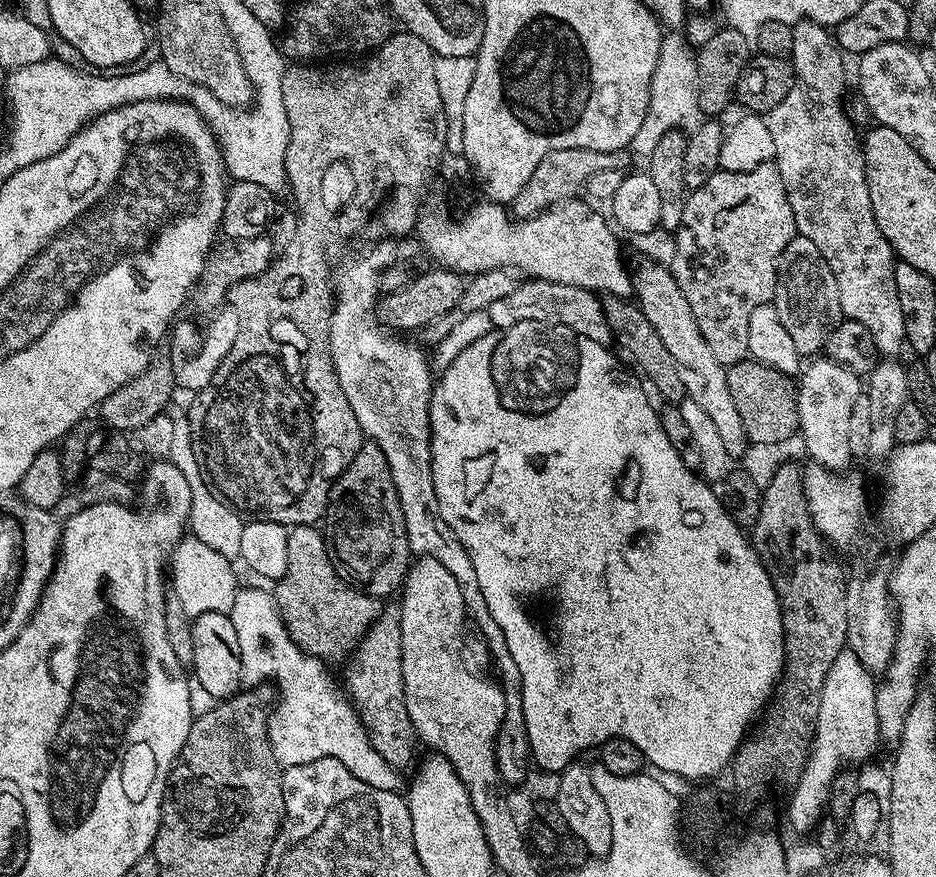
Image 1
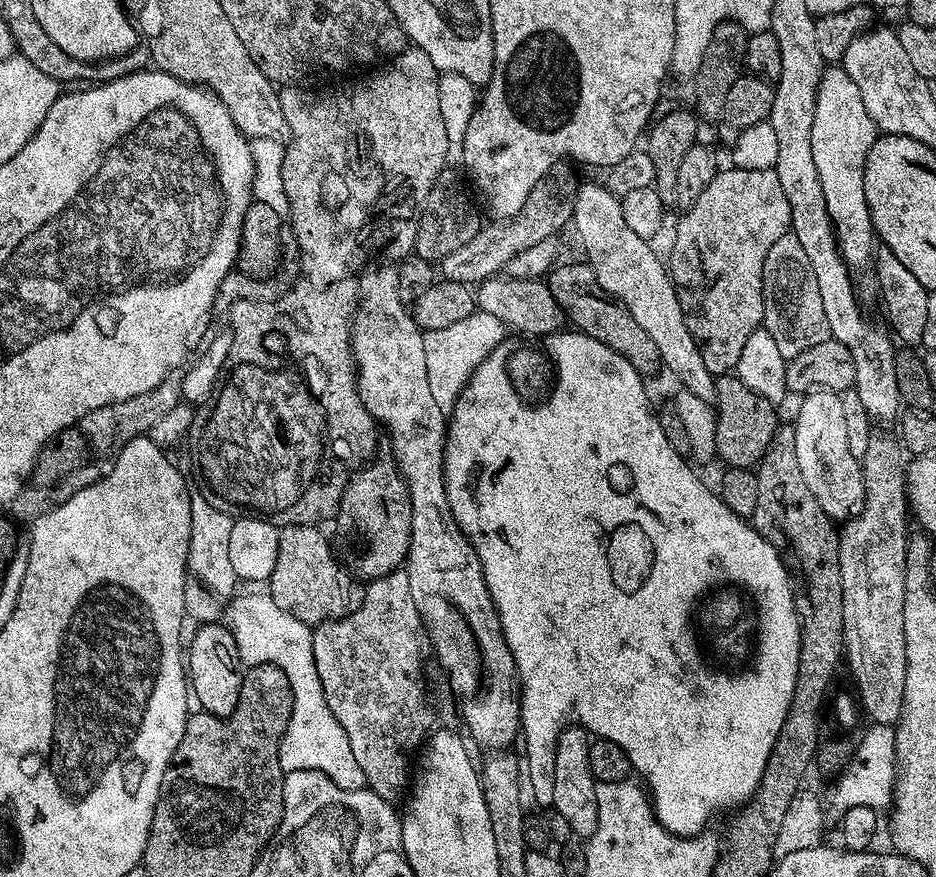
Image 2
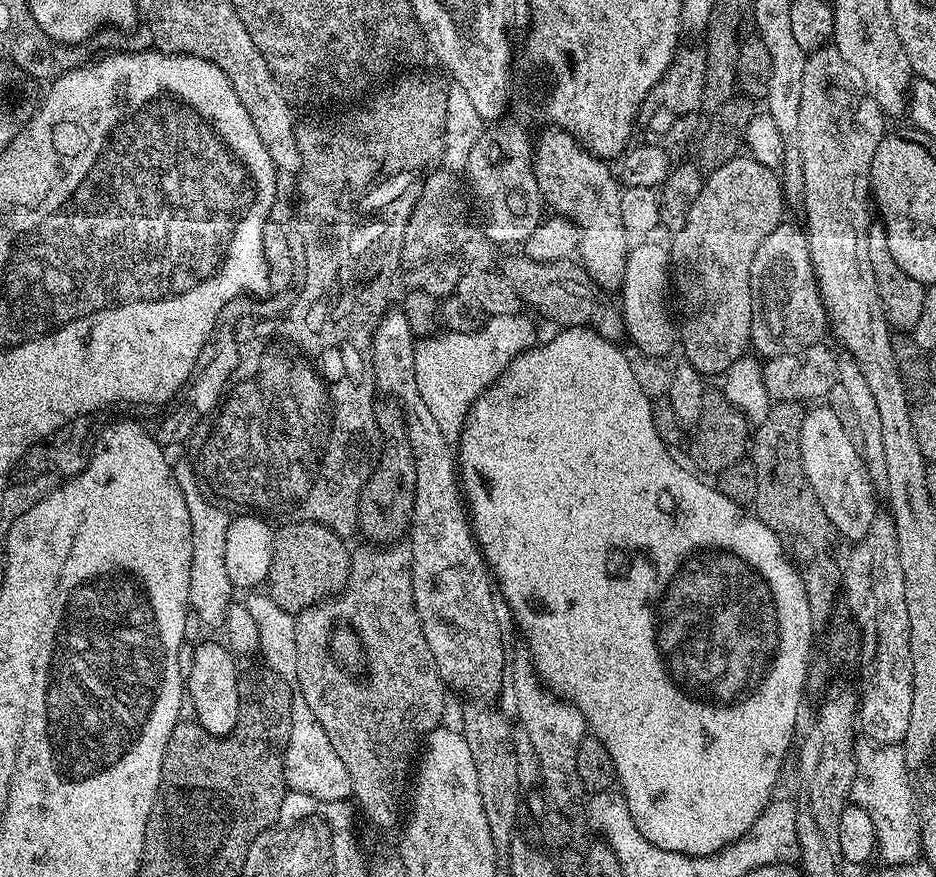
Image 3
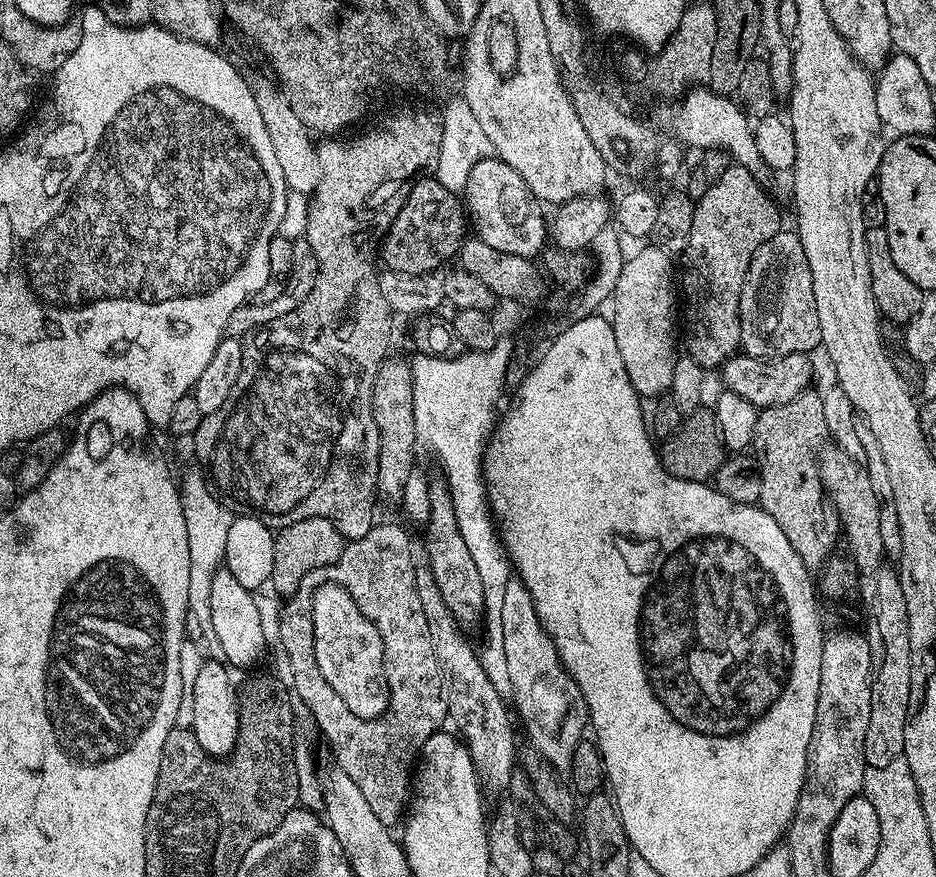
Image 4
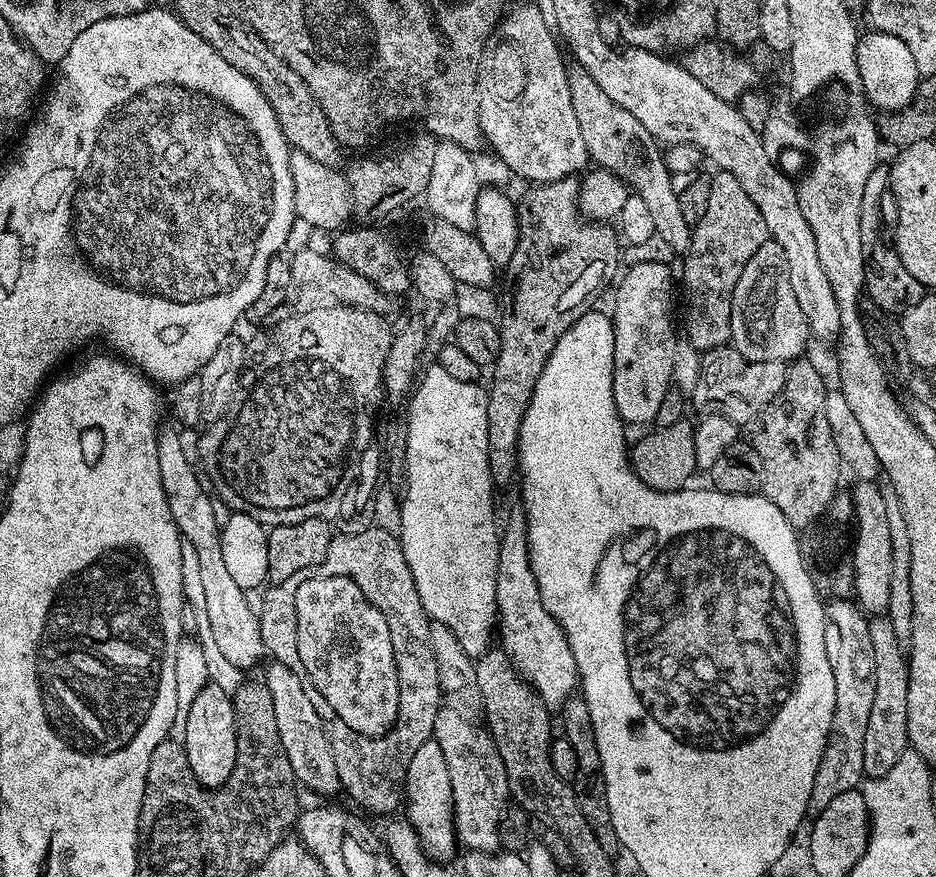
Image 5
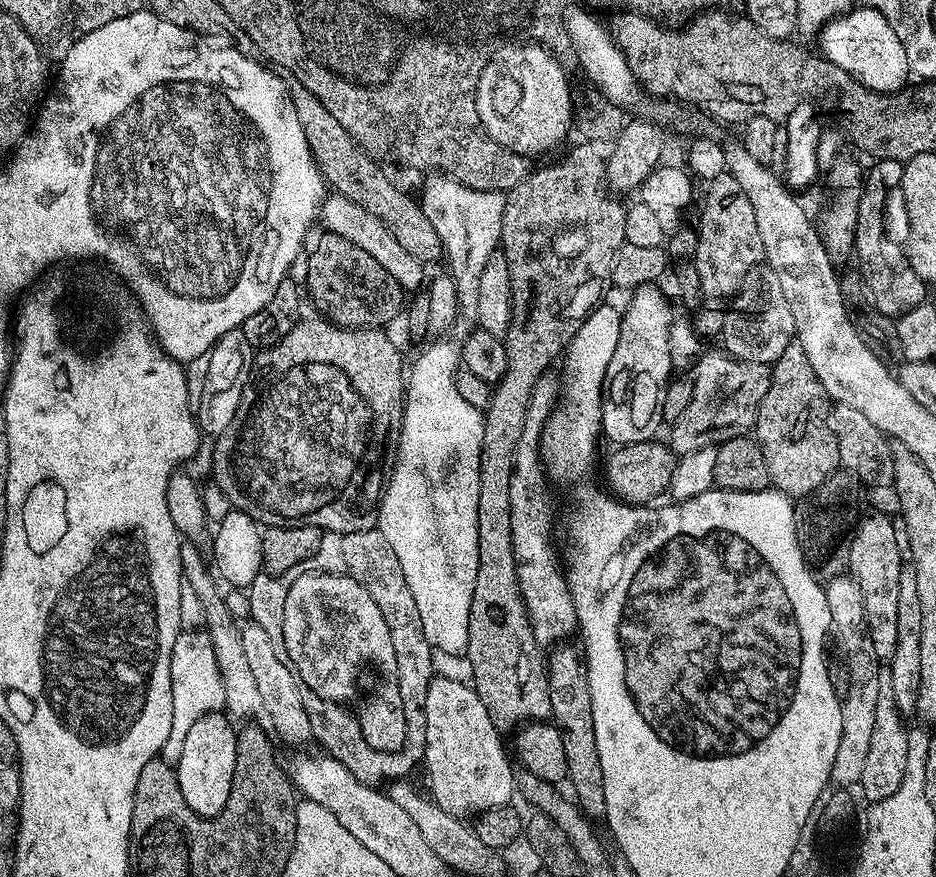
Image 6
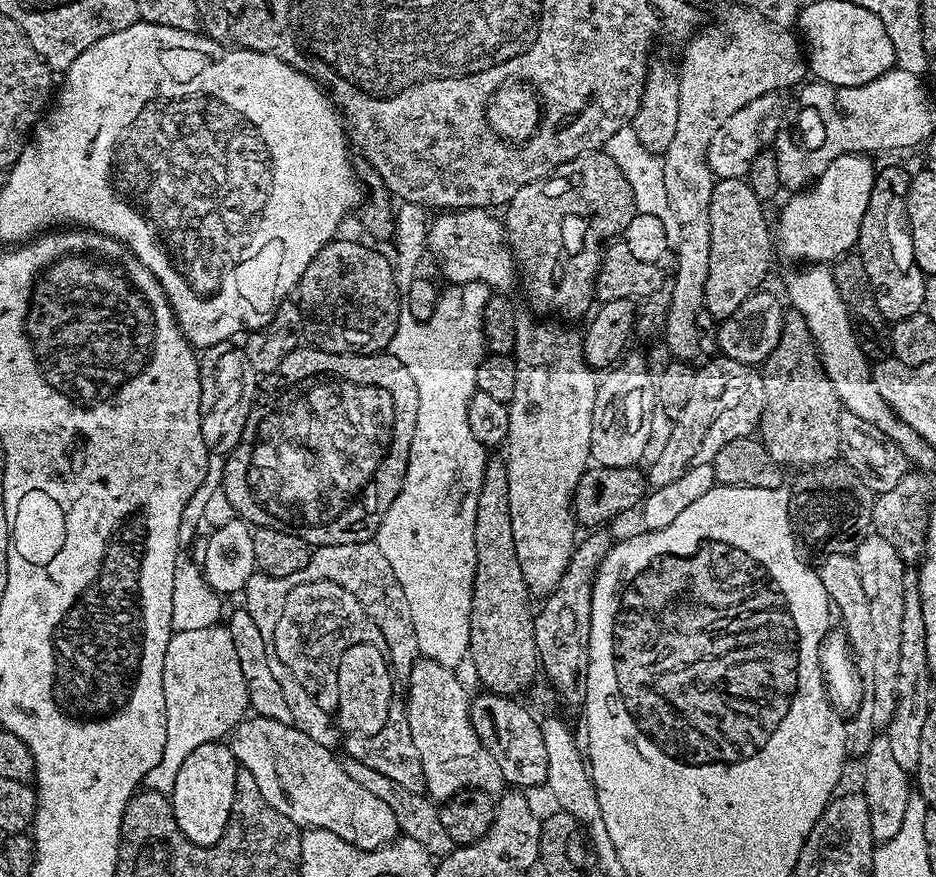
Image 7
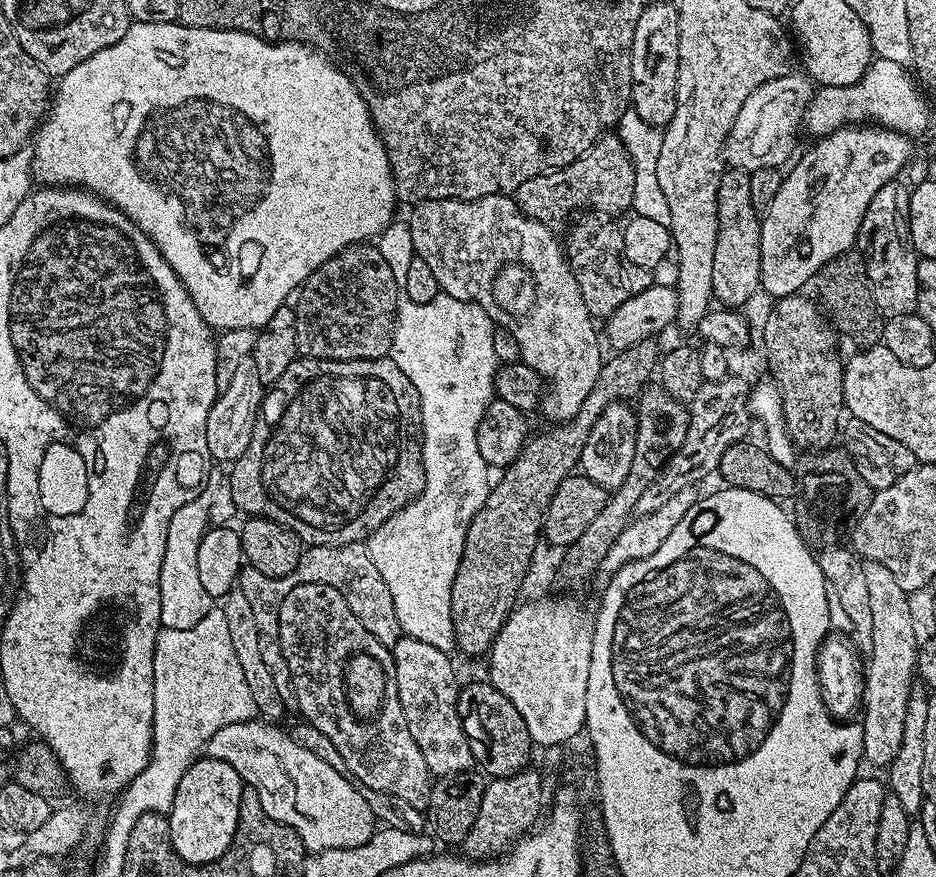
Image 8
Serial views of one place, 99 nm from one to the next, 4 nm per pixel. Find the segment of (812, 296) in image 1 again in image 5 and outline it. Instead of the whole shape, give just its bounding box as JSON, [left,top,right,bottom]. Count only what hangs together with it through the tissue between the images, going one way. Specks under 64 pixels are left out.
[728,239,810,362]

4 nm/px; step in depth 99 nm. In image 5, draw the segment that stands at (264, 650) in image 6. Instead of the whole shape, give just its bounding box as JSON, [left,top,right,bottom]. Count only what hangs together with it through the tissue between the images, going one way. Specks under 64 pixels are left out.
[262,662,341,796]

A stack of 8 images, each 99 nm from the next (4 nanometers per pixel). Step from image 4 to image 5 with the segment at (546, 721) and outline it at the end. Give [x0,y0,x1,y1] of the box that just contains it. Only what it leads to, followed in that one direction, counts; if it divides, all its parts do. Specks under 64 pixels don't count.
[496,510,580,710]

